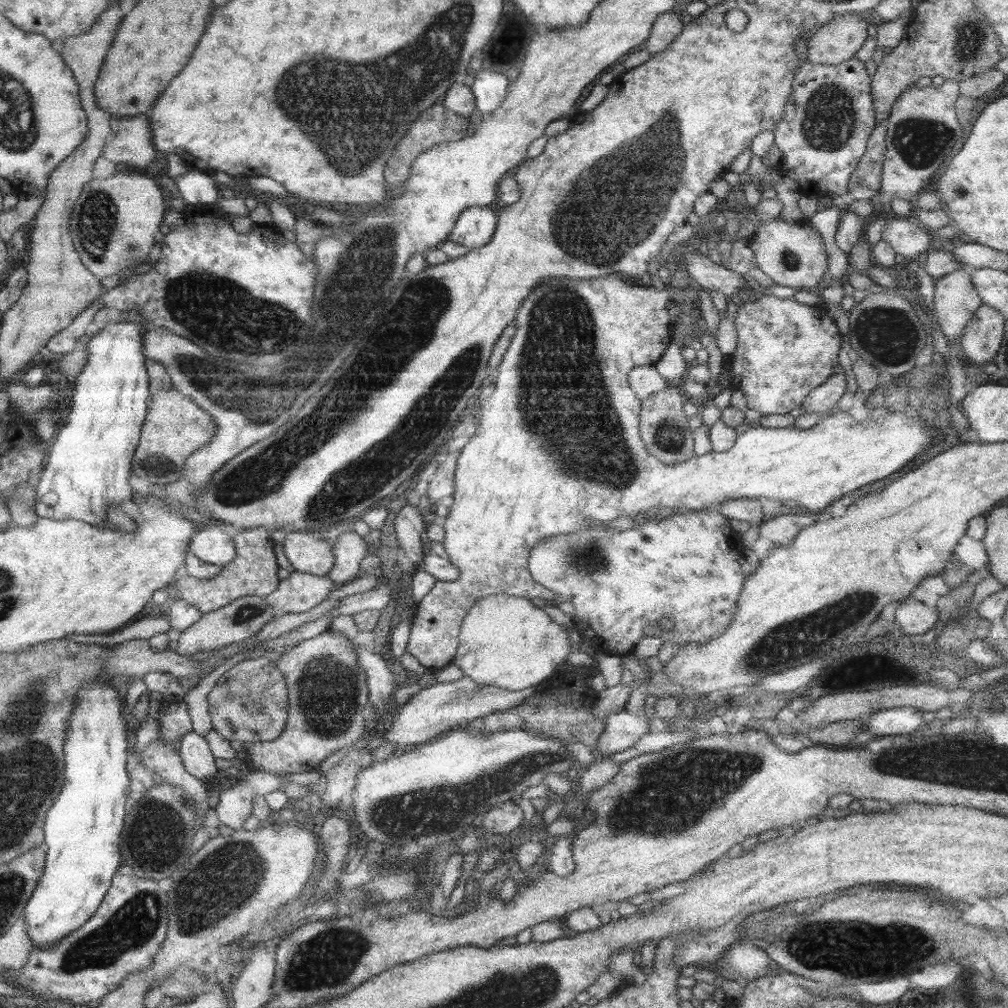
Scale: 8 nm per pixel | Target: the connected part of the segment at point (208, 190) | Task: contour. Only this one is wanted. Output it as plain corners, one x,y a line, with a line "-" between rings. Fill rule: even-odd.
192,168
174,178
176,188
188,205
212,205
223,192
205,172

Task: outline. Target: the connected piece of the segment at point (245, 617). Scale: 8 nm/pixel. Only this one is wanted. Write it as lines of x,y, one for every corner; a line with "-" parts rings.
256,595
241,596
226,606
212,612
202,613
202,616
192,626
181,631
176,652
182,656
191,657
198,652
217,651
234,642
240,643
244,639
256,635
274,616
274,608
266,604
265,598

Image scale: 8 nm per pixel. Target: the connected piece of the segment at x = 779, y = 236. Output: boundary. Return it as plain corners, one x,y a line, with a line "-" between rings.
778,218
774,222
761,223
758,234
751,238
749,244
754,251
756,267
771,278
772,282
790,288
806,288
808,292
812,290
812,294
821,297
818,285
827,272
827,254
816,228
791,225

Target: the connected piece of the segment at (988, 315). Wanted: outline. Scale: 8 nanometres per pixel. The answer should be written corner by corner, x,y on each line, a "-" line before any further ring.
980,306
959,338
961,358
978,365
992,363
1003,340
1005,320
998,310

